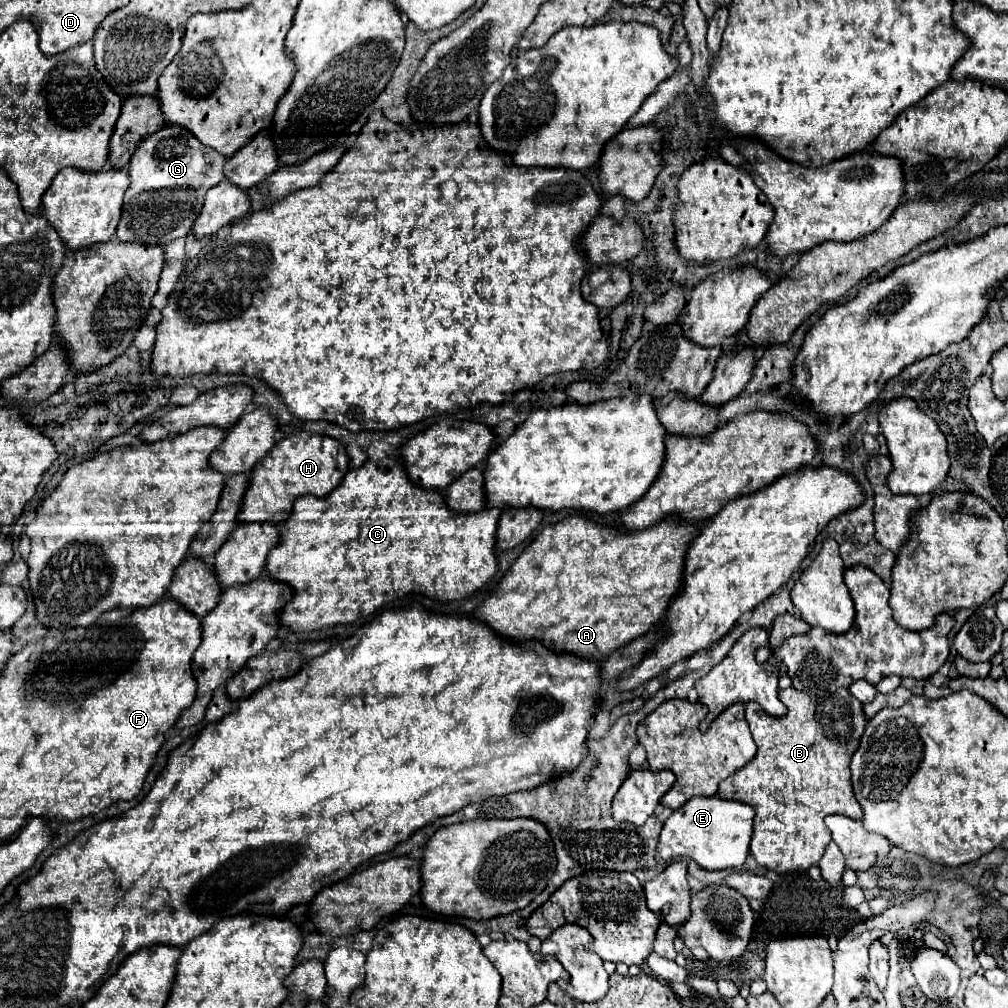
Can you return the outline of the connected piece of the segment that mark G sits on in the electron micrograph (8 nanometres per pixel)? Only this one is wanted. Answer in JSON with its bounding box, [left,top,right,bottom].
[116,125,226,245]

